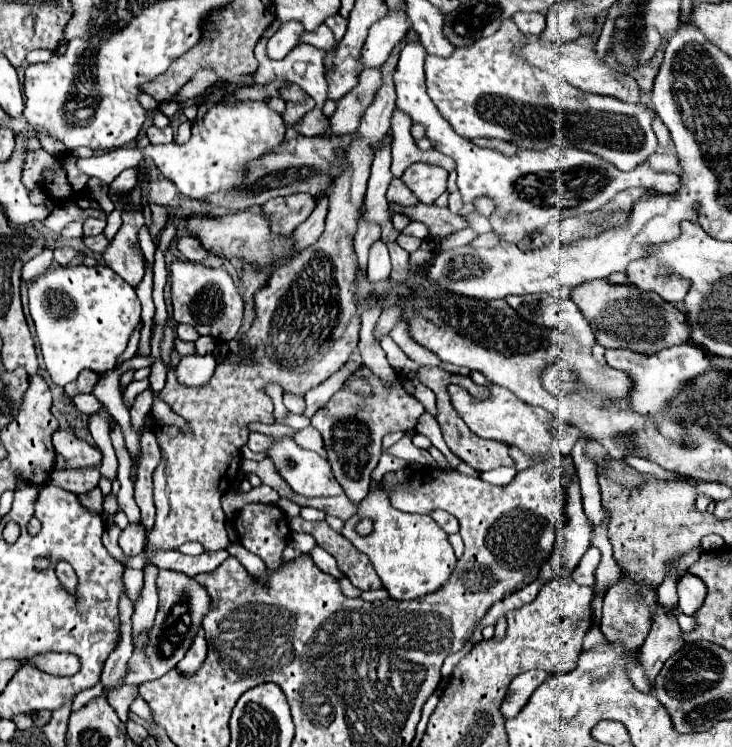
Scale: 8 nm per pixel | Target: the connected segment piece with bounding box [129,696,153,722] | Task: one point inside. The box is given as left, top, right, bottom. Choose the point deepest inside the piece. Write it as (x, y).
(138, 705)

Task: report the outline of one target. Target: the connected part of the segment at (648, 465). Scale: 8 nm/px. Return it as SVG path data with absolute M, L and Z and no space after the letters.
M625 458L629 464L633 464L639 472L643 472L643 474L651 474L651 476L655 476L655 478L659 478L659 480L677 480L677 476L673 476L671 472L667 472L667 470L661 470L657 464L653 464L653 462L649 462L649 460L641 460L641 458Z

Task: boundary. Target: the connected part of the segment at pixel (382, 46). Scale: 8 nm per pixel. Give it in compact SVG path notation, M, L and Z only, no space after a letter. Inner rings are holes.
M389 10L387 16L377 20L367 34L367 40L361 48L361 64L363 70L379 68L389 58L389 52L405 36L405 32L411 28L409 16L405 10Z

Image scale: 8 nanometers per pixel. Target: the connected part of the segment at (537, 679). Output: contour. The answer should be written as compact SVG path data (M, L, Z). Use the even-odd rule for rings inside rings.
M529 670L529 672L517 676L513 680L513 684L509 686L509 692L501 704L501 714L505 718L517 716L523 710L523 706L527 704L527 700L531 698L531 694L535 692L535 688L539 684L543 684L547 678L549 678L549 674L541 672L541 670Z

